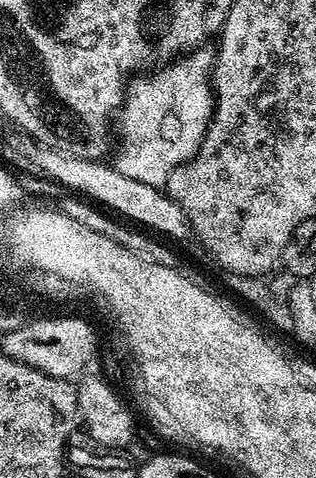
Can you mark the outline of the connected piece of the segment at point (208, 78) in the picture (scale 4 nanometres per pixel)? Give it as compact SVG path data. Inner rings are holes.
M203 46L177 57L173 62L151 71L138 74L126 85L122 107L116 116L116 151L113 153L112 166L124 178L136 178L153 188L162 188L166 180L186 160L198 153L210 121L214 118L214 89L212 73L214 70L215 49Z

